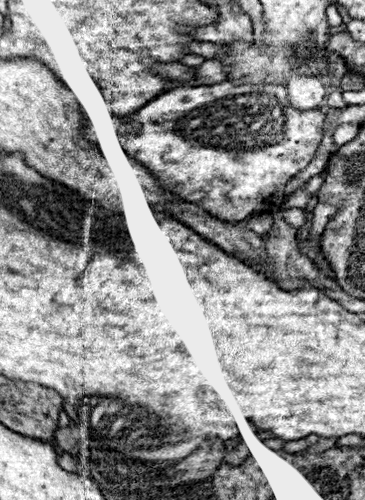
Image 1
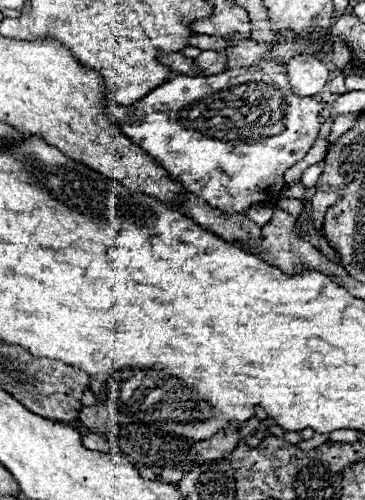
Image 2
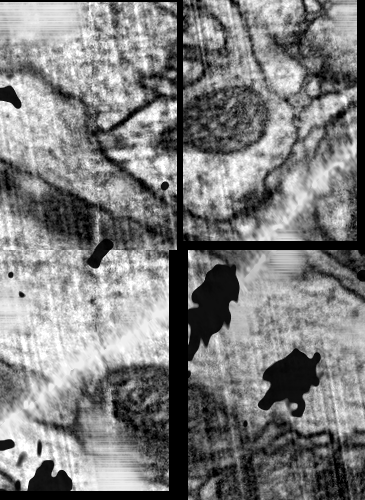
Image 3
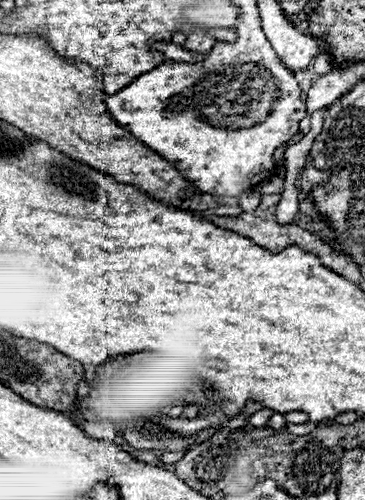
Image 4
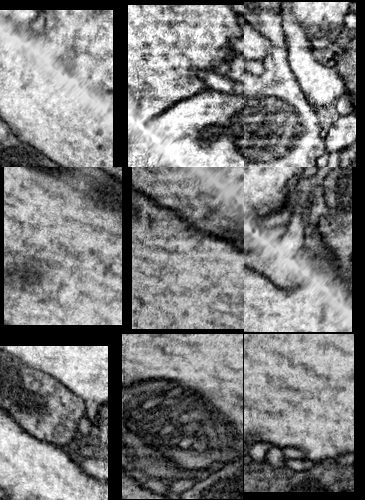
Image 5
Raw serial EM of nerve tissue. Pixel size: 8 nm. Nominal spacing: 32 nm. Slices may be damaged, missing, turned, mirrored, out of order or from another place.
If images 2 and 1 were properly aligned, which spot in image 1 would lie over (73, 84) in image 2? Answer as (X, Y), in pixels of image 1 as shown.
(53, 105)

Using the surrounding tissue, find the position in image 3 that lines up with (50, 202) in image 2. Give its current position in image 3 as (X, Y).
(35, 229)

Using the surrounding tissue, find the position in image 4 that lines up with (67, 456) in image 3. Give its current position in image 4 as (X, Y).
(63, 439)

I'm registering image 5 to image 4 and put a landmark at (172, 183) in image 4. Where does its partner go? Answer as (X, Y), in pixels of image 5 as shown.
(217, 211)

